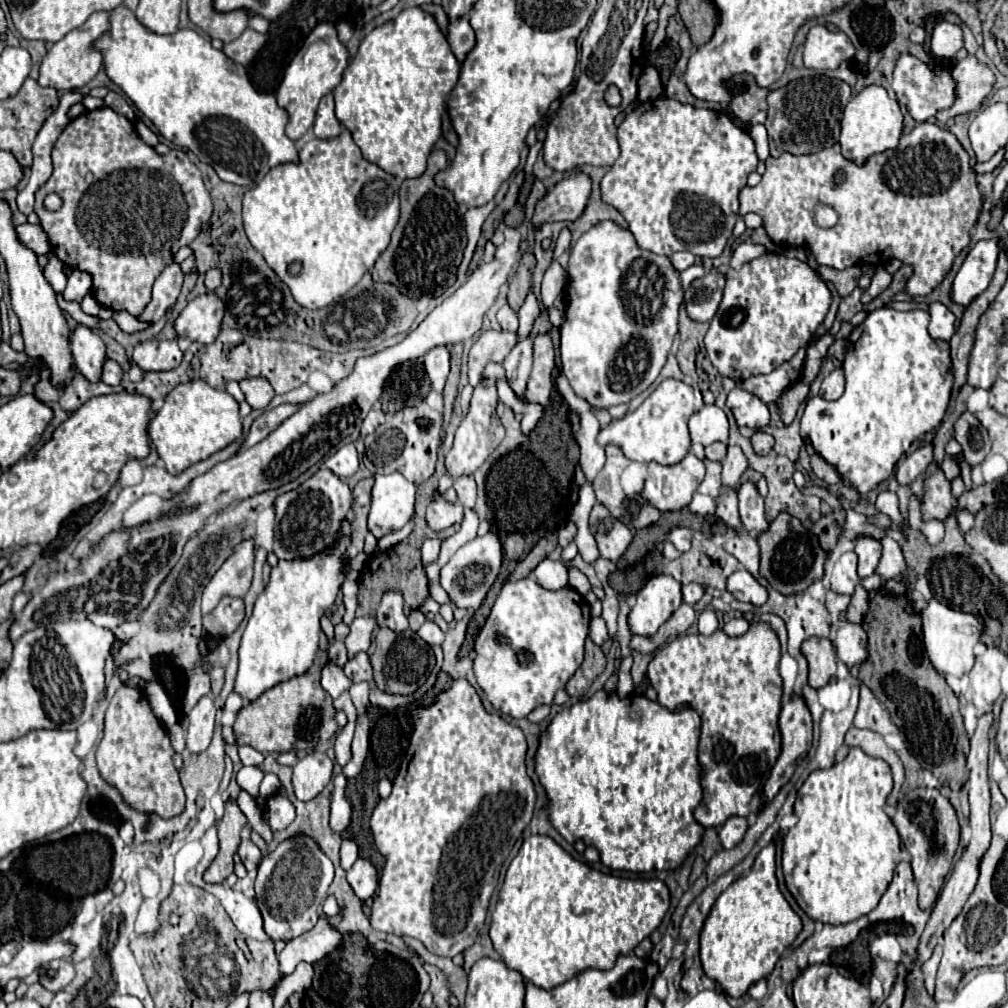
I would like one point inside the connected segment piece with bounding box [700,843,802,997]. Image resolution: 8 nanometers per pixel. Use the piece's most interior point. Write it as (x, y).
(751, 923)

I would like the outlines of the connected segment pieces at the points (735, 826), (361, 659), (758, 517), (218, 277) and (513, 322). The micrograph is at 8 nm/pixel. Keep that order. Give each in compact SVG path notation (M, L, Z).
M730 817L720 829L718 829L718 837L720 837L720 843L724 849L732 849L736 847L744 833L748 829L748 823L746 823L746 817Z
M360 653L356 655L352 661L348 661L344 665L344 673L354 681L354 683L360 683L360 681L372 681L372 665L368 661L368 655L366 653Z
M744 483L738 489L738 501L740 501L740 519L748 533L762 535L768 531L768 519L764 513L764 499L758 495L754 483Z
M210 269L210 271L206 271L206 287L210 289L210 291L214 291L214 289L218 289L220 285L222 285L222 271L220 269Z
M504 305L498 311L498 323L502 325L504 331L510 331L510 333L516 333L516 329L518 329L518 317L516 317L516 313L508 305Z

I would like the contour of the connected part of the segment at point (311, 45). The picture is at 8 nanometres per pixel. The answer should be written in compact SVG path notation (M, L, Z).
M322 21L318 23L312 33L304 41L304 49L300 49L294 59L290 61L284 79L276 91L278 103L288 111L290 123L288 123L288 137L300 139L302 135L308 133L308 129L314 125L316 117L316 107L320 99L328 93L334 91L334 87L342 81L342 75L348 67L348 47L338 39L336 25Z

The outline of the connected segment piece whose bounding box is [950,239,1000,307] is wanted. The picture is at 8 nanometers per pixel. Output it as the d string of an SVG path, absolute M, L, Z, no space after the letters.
M990 239L990 241L978 241L970 253L966 255L962 267L958 269L954 283L952 283L952 291L950 291L950 299L958 305L970 305L978 295L982 295L986 291L986 287L990 285L994 271L996 271L996 259L998 259L998 241Z

